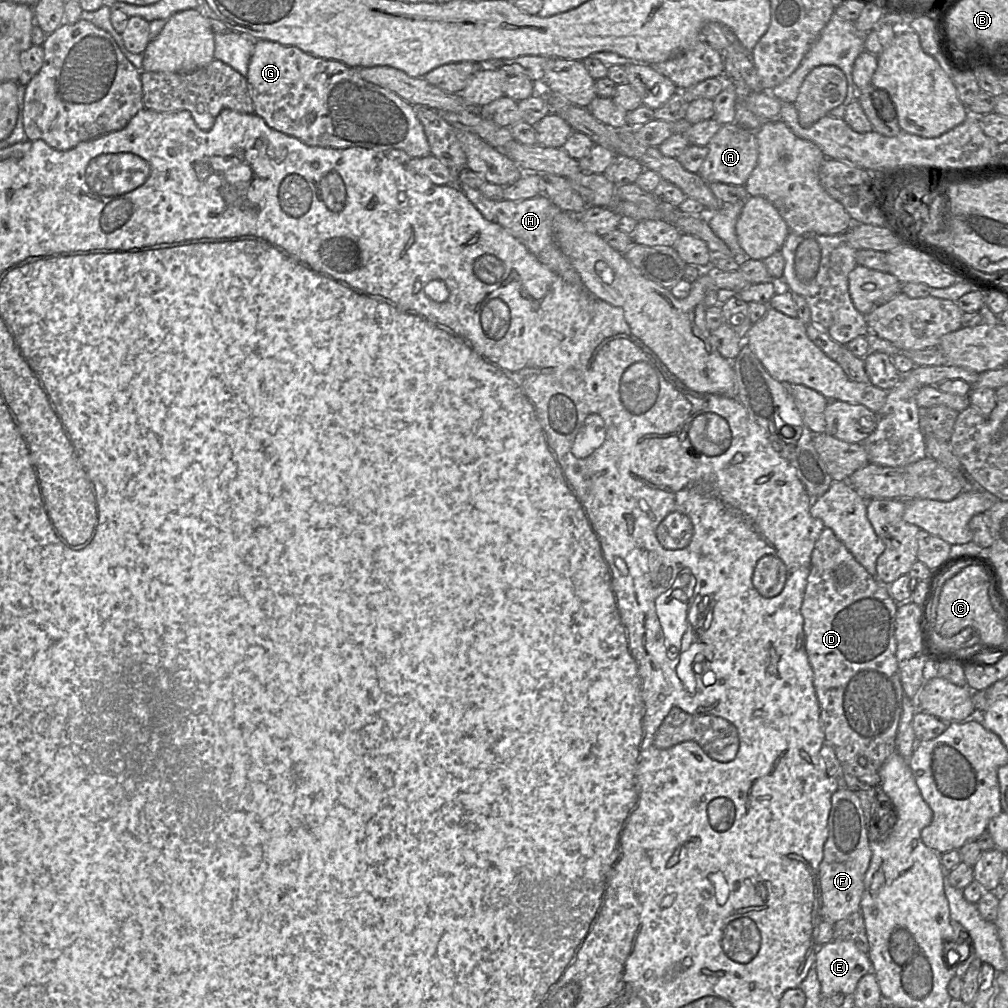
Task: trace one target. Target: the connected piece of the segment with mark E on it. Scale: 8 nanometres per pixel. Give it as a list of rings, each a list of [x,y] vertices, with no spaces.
[[[831,940],[819,946],[814,968],[821,987],[821,997],[842,993],[850,998],[858,981],[872,972],[867,953],[860,951],[850,940]]]

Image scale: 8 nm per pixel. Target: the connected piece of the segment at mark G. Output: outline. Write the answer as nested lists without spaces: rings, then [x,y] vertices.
[[[272,40],[255,41],[245,77],[254,104],[254,113],[277,131],[293,136],[309,146],[344,149],[362,147],[377,151],[401,149],[411,158],[431,155],[430,146],[414,106],[396,93],[360,77],[356,68],[336,60],[308,54],[296,46],[284,46]]]

